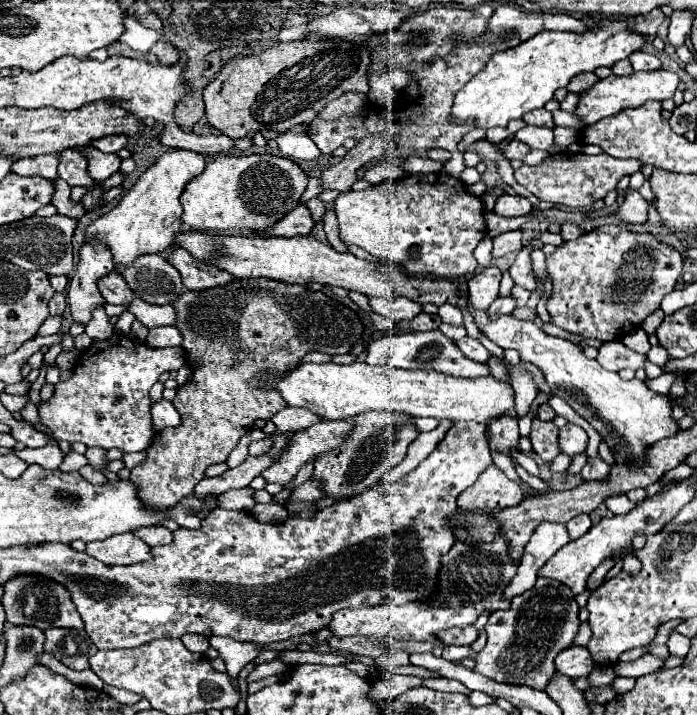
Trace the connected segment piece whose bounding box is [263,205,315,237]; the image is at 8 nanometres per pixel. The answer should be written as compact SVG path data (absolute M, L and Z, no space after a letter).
M299 205L281 221L277 221L277 225L273 225L271 229L265 229L263 233L273 237L297 237L297 235L309 235L313 227L315 227L315 221L311 217L311 211L307 209L307 205Z

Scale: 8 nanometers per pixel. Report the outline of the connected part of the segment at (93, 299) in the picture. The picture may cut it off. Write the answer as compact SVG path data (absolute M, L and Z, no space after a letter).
M97 241L83 243L81 261L67 289L67 303L73 323L87 325L93 317L93 311L105 303L101 291L97 289L97 281L111 271L113 255L109 253L109 249Z

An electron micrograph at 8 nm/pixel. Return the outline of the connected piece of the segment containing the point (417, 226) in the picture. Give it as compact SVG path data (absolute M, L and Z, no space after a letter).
M445 173L405 175L397 181L377 183L365 191L345 191L335 199L335 213L339 221L339 239L343 243L357 245L381 261L389 259L401 269L401 273L415 277L471 277L477 269L473 249L487 233L481 199L467 193L467 187L461 181Z

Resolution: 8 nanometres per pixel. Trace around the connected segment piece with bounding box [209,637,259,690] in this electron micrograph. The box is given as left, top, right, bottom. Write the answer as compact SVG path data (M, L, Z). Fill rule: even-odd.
M211 637L209 641L211 641L211 647L219 651L219 657L225 661L227 673L231 675L233 685L240 690L237 680L239 671L257 657L259 645L255 645L255 643L237 643L237 641L225 639L225 637Z

